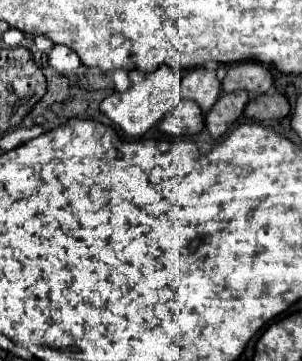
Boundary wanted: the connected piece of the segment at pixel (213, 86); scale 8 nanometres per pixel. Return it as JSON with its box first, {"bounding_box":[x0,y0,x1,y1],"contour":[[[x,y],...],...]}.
{"bounding_box":[181,67,221,113],"contour":[[[201,67],[189,73],[185,79],[181,79],[181,97],[201,105],[205,113],[215,105],[219,93],[221,93],[221,83],[215,77],[213,69]]]}

